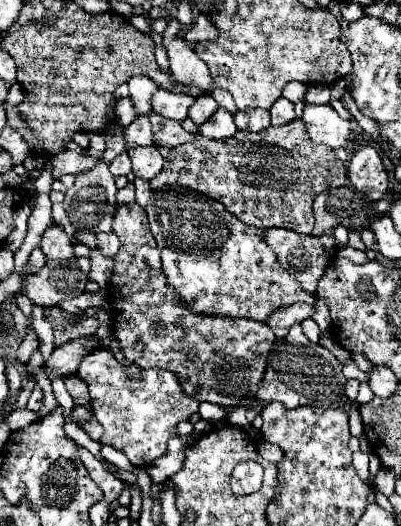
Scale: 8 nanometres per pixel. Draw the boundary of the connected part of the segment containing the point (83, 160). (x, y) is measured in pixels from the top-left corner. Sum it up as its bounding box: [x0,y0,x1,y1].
[51,151,97,179]

